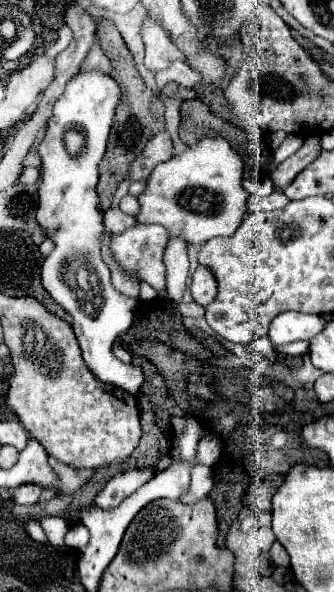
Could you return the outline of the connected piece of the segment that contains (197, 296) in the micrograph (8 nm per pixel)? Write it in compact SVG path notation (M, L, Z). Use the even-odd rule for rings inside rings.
M198 266L196 272L192 274L190 290L192 298L206 308L216 298L216 280L212 278L212 274L208 274L208 270L204 270L204 266Z

